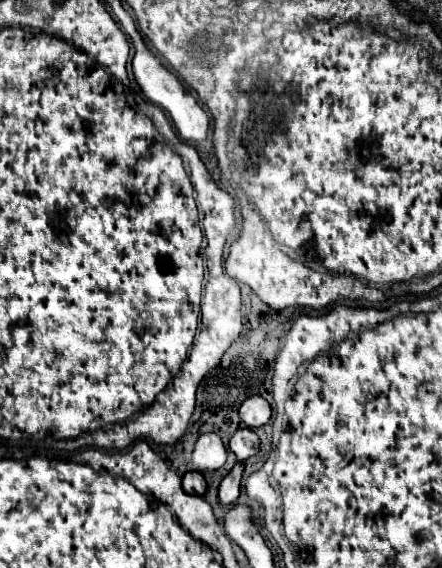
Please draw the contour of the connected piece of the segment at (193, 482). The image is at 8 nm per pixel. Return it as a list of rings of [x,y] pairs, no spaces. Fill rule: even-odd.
[[[190,471],[182,477],[182,487],[190,495],[204,495],[206,493],[206,481],[204,481],[202,473],[196,473],[196,471]]]

